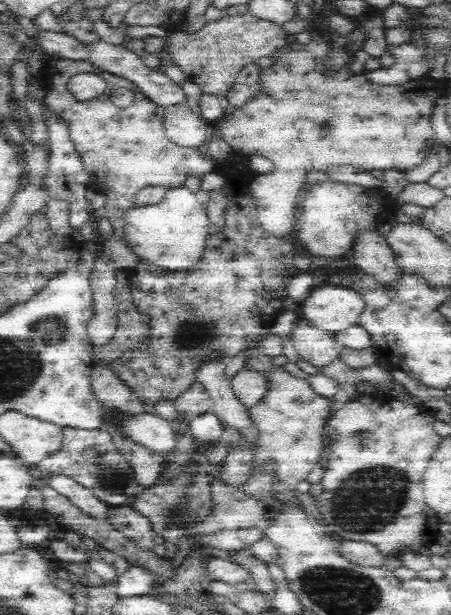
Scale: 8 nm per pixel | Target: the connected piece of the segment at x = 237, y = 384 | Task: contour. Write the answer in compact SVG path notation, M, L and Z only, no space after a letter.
M249 359L243 361L243 366L230 376L230 383L240 403L248 409L255 408L259 402L263 402L271 390L269 373L253 367Z

